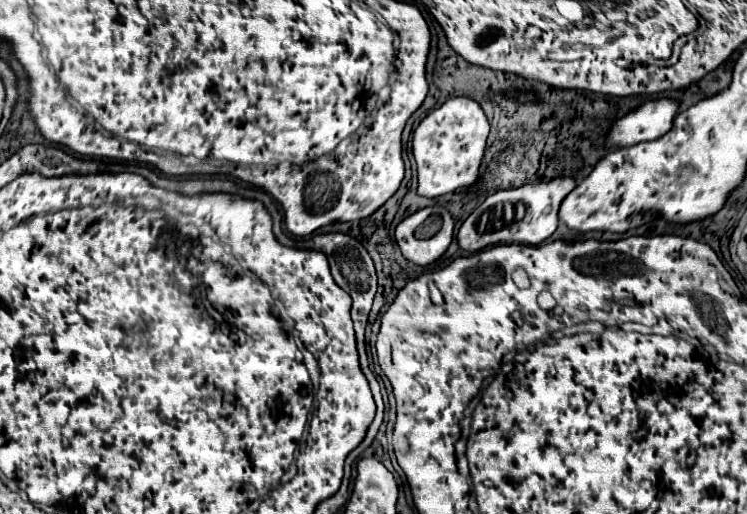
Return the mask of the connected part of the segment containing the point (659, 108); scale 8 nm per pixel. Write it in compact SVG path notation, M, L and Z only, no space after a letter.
M669 99L647 101L633 113L627 113L619 121L615 121L607 137L607 147L613 147L613 145L629 147L641 141L659 139L671 129L675 113L677 113L675 101L669 101Z

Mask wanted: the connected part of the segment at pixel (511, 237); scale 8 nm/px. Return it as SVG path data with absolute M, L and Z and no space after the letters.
M561 177L549 183L521 185L515 189L503 189L489 195L459 227L457 241L465 251L481 251L497 243L525 243L539 245L557 229L557 211L567 193L575 187L575 179Z

